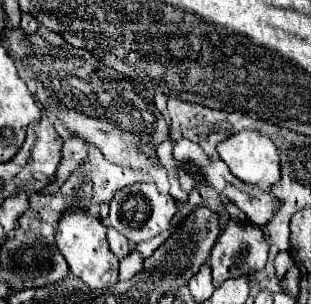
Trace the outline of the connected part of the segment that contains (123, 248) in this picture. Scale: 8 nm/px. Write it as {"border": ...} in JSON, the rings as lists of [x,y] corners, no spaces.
{"border":[[[106,226],[106,238],[108,238],[110,250],[112,250],[120,260],[130,252],[130,242],[128,242],[118,230],[114,230],[112,226]]]}

